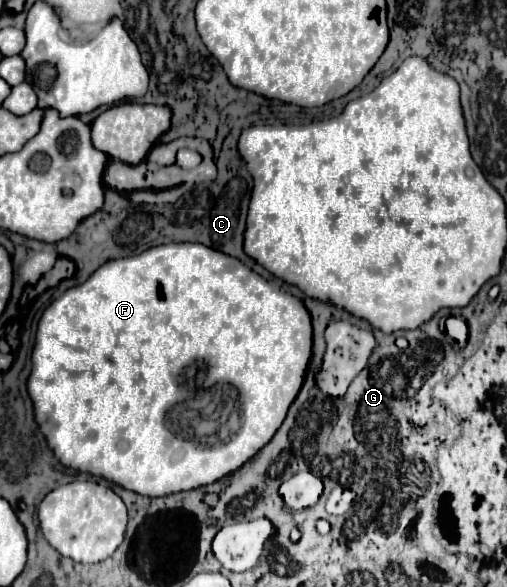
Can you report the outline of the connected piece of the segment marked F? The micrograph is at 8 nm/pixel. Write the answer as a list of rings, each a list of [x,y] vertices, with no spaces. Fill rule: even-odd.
[[[182,242],[182,244],[166,244],[166,246],[156,246],[150,248],[138,256],[130,256],[130,258],[118,258],[118,260],[110,260],[104,266],[100,266],[90,280],[86,280],[80,286],[74,286],[70,290],[66,290],[58,300],[54,300],[42,314],[40,322],[38,322],[38,330],[36,330],[36,344],[32,350],[32,372],[28,376],[28,394],[34,402],[34,418],[36,424],[40,428],[40,432],[44,434],[50,450],[54,452],[54,456],[72,470],[80,470],[98,478],[106,478],[108,482],[114,482],[130,492],[142,494],[142,496],[150,496],[150,498],[158,498],[158,496],[170,496],[176,492],[184,492],[184,490],[194,490],[206,484],[212,484],[228,474],[232,474],[234,470],[238,470],[244,462],[248,462],[262,446],[266,446],[270,442],[270,438],[274,436],[274,432],[280,428],[280,424],[286,418],[286,412],[292,404],[292,400],[296,398],[302,380],[304,380],[304,372],[306,372],[306,358],[312,354],[312,324],[310,324],[310,314],[304,308],[304,304],[284,292],[274,288],[268,280],[264,280],[260,274],[252,272],[248,266],[244,266],[240,260],[226,256],[218,250],[206,248],[202,244],[190,244],[190,242]],[[202,382],[228,382],[232,386],[238,388],[240,392],[240,402],[242,402],[242,418],[240,418],[240,428],[238,432],[232,436],[232,440],[228,444],[220,444],[216,448],[198,448],[192,442],[178,438],[174,434],[170,434],[166,430],[166,410],[170,410],[174,404],[190,398],[194,394],[194,390],[202,384]]]

